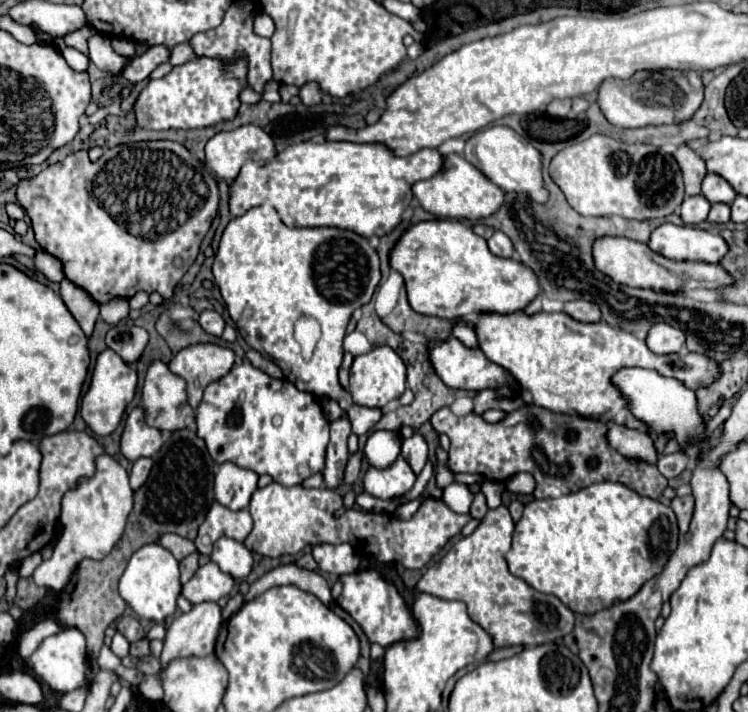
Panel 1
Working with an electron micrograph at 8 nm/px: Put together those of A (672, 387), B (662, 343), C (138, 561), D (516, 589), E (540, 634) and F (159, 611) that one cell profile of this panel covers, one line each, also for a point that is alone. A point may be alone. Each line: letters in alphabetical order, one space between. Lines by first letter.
A
B
C F
D E

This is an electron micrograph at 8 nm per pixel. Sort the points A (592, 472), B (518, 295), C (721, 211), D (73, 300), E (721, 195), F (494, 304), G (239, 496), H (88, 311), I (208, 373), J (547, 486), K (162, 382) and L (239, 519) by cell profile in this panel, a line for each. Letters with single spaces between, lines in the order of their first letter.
A J
B F
C
D H
E
G
I
K
L

